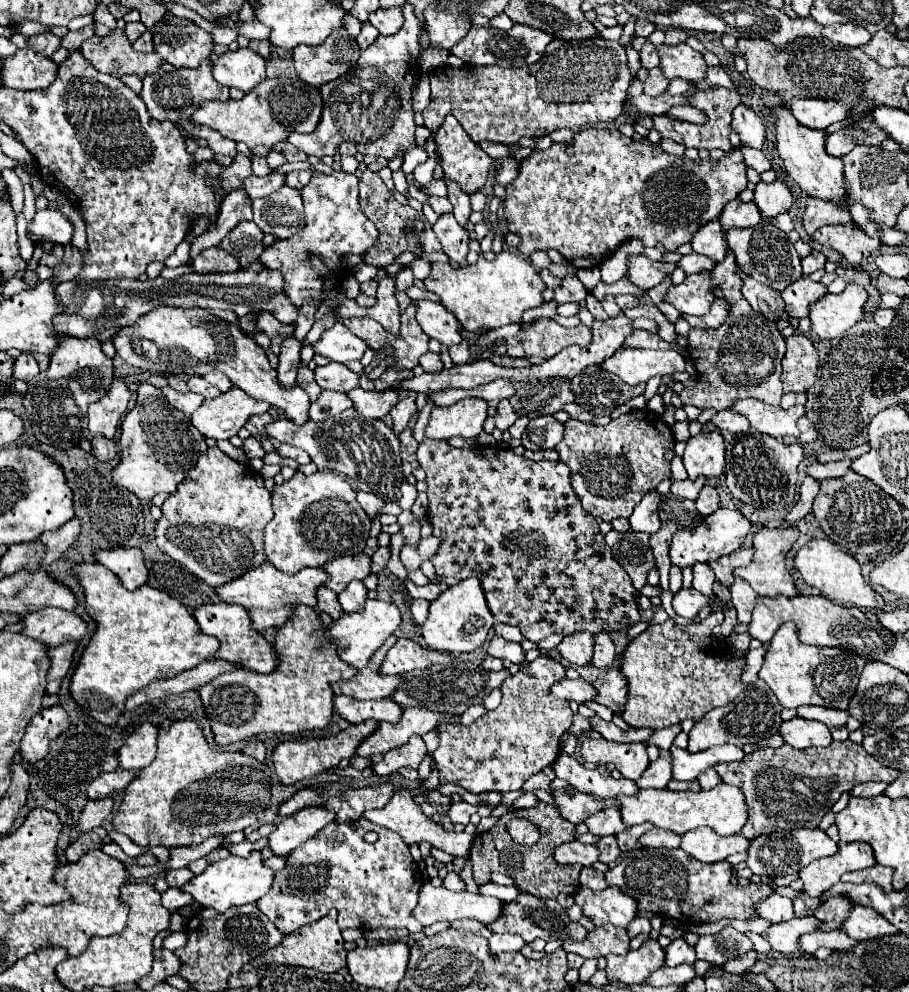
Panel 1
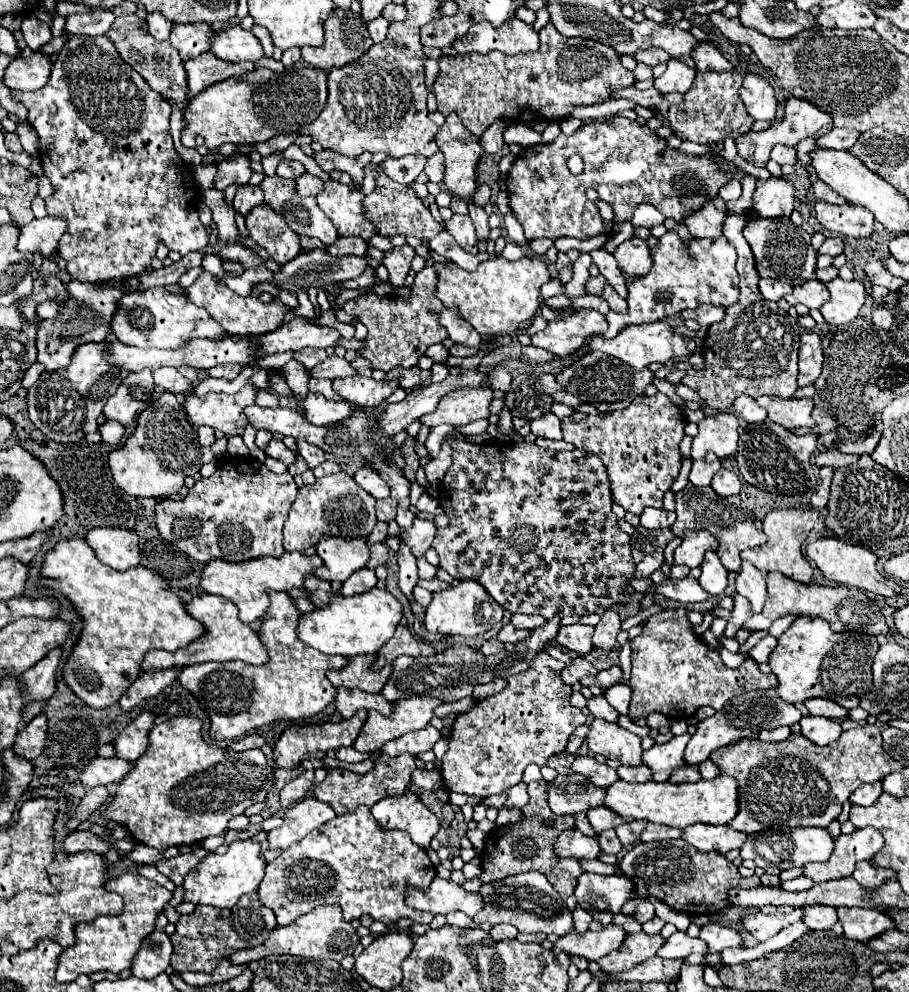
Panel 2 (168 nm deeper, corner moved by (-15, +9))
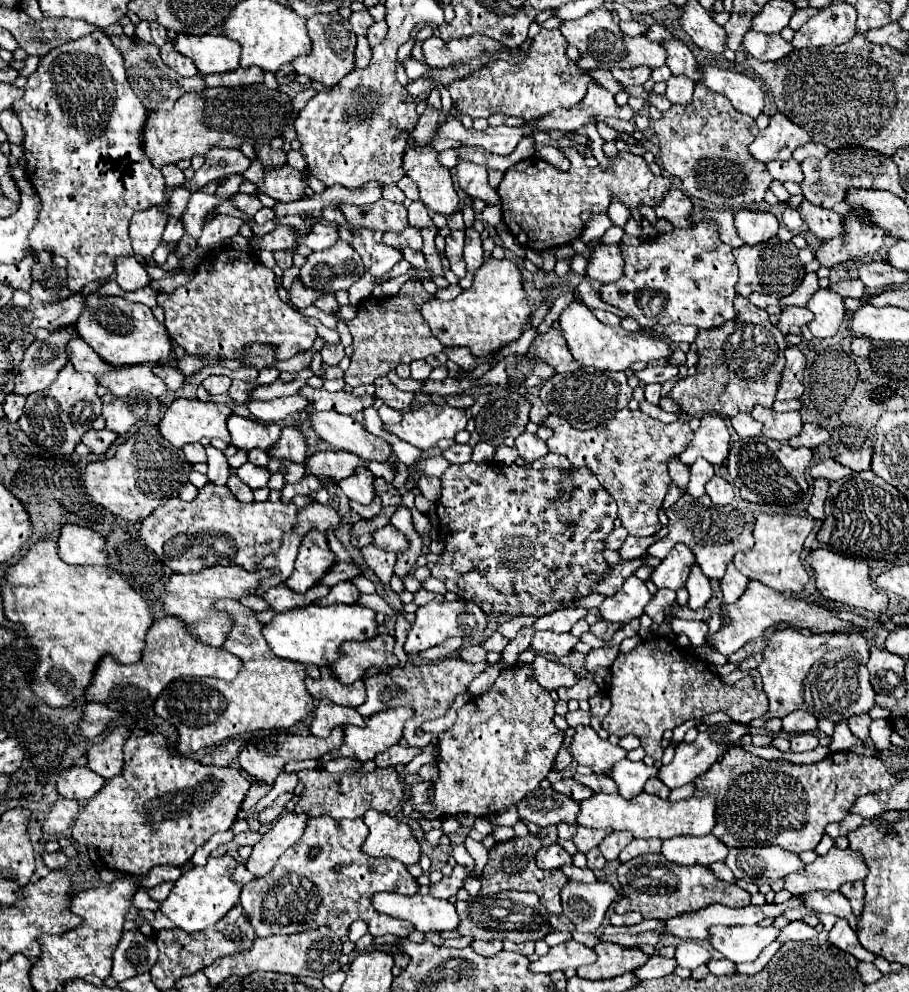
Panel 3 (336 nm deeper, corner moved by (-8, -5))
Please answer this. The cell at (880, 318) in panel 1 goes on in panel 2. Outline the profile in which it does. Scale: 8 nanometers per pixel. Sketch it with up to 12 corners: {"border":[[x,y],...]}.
{"border":[[885,306],[875,308],[875,328],[887,330],[893,324],[893,312]]}

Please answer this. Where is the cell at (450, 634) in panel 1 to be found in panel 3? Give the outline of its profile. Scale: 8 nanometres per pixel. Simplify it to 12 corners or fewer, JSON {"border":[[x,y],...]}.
{"border":[[468,600],[416,610],[404,652],[420,654],[446,638],[486,628]]}

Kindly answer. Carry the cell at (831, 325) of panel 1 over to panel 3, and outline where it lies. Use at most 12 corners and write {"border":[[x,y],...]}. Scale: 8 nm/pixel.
{"border":[[818,290],[806,304],[816,338],[834,336],[846,318],[844,298]]}

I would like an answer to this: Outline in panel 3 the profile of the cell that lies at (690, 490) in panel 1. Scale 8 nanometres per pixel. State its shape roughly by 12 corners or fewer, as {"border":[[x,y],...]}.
{"border":[[700,458],[690,466],[688,494],[704,496],[714,466]]}

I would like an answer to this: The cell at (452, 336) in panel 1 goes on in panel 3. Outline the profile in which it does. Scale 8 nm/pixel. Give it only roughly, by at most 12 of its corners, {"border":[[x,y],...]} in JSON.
{"border":[[444,348],[448,360],[464,372],[476,368],[476,360],[468,348]]}

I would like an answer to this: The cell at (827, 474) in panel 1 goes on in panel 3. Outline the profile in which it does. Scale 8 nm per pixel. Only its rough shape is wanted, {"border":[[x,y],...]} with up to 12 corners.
{"border":[[824,460],[810,468],[812,478],[840,480],[852,470],[836,460]]}

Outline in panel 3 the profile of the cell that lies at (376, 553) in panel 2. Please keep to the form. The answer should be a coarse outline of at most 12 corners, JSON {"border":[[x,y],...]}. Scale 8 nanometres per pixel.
{"border":[[336,562],[324,574],[326,586],[360,576],[360,568],[350,562]]}

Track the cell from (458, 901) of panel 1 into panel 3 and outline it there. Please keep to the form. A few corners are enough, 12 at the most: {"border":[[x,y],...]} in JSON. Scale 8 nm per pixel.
{"border":[[374,894],[380,914],[420,932],[456,930],[454,904],[432,896]]}

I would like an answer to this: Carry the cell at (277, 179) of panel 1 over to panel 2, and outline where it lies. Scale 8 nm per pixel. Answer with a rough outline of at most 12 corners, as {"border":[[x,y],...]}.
{"border":[[243,184],[237,188],[233,206],[247,214],[263,204],[263,188]]}

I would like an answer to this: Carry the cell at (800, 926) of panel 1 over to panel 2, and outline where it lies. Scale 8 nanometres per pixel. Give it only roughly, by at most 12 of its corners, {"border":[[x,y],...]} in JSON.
{"border":[[803,910],[789,914],[745,916],[745,926],[759,942],[799,922]]}

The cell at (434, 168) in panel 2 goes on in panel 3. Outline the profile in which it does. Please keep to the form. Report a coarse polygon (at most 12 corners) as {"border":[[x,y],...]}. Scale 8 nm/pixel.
{"border":[[404,176],[398,188],[406,198],[417,201],[420,198],[418,186]]}

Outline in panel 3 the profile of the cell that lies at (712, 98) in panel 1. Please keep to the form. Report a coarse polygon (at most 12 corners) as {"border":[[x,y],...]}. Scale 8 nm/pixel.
{"border":[[696,84],[654,122],[688,196],[754,210],[772,176],[758,126]]}

